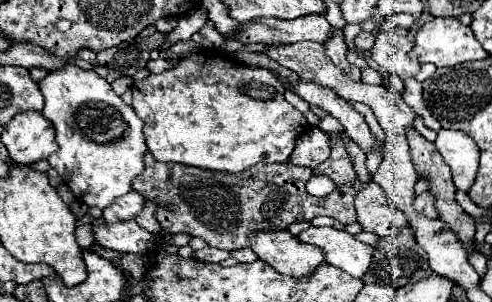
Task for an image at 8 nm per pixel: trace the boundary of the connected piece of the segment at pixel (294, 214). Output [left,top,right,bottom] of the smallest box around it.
[134,154,354,252]

